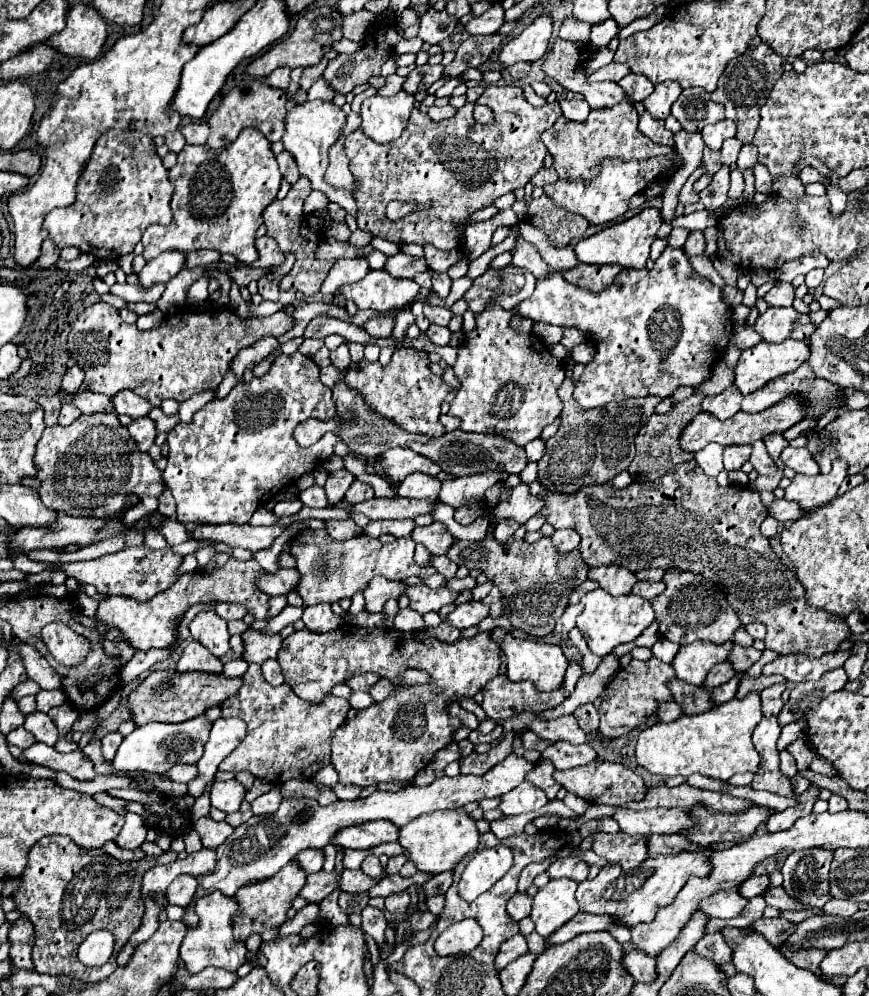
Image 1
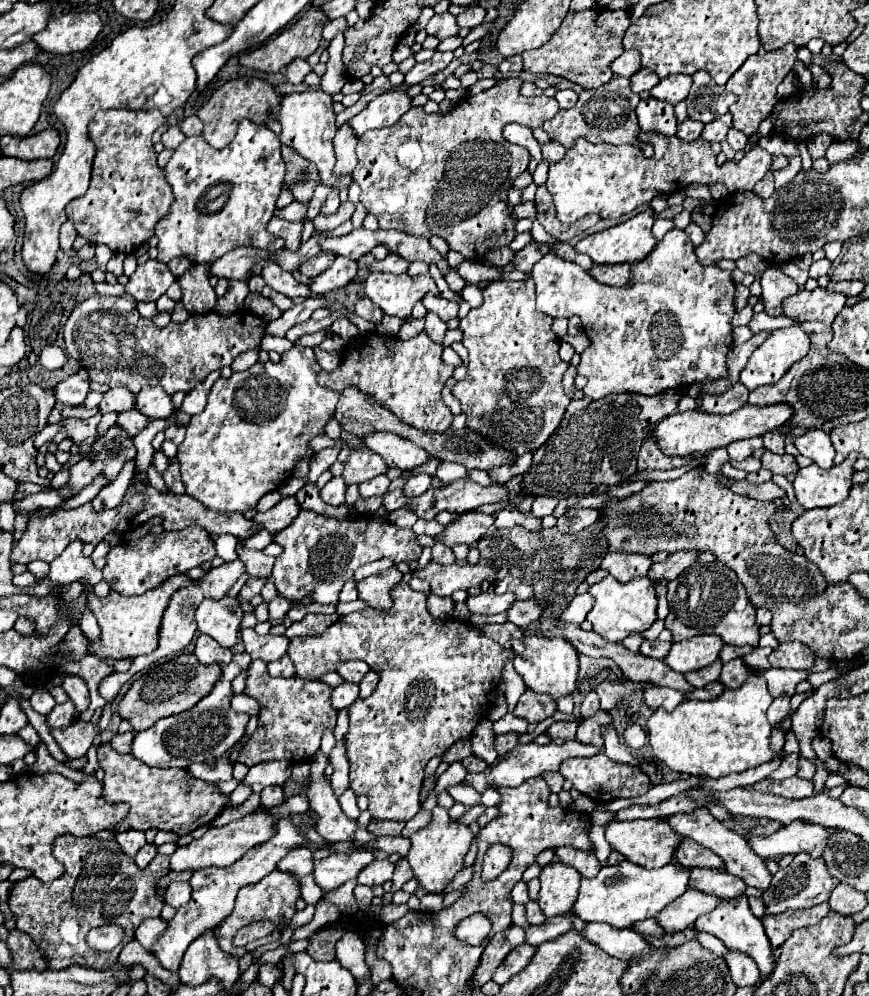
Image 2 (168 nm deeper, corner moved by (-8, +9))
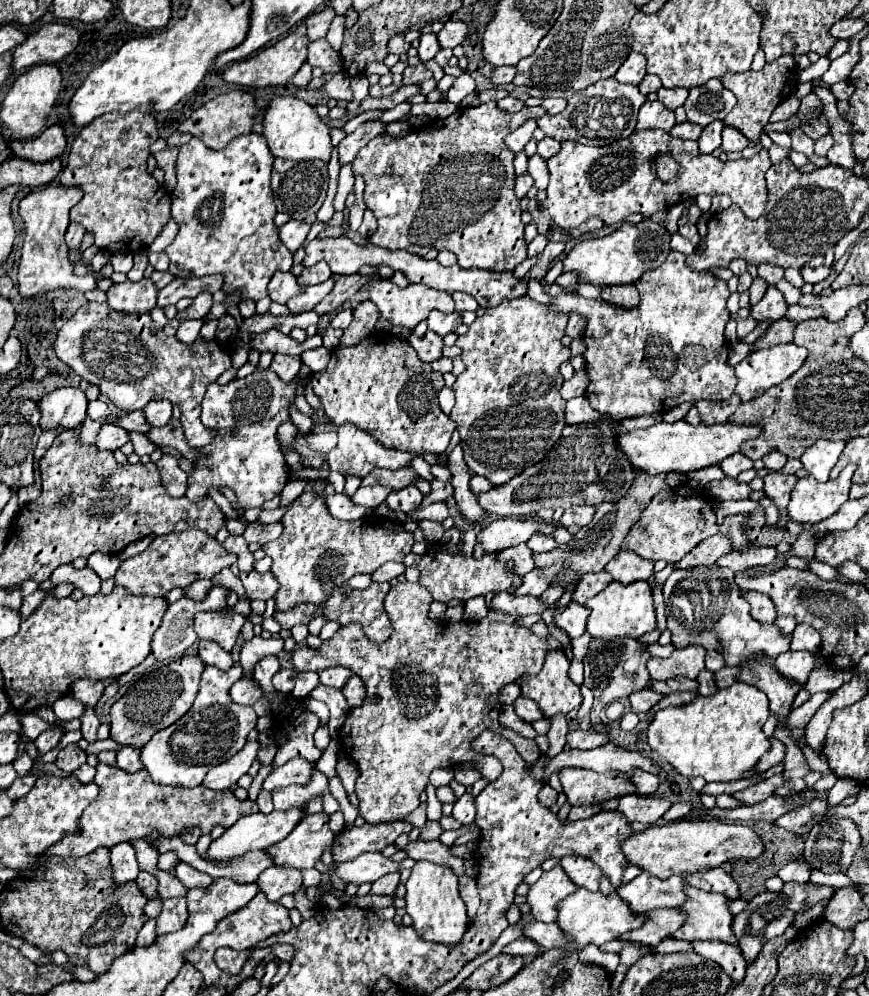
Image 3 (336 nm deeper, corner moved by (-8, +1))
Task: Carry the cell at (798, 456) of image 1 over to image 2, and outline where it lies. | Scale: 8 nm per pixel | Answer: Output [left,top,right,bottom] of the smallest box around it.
[796,429,834,469]

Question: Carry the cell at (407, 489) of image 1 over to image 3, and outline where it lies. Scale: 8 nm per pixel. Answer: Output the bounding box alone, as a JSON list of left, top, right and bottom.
[386,485,422,513]

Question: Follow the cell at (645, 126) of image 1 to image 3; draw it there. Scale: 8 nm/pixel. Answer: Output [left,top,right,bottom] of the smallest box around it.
[636,101,676,131]

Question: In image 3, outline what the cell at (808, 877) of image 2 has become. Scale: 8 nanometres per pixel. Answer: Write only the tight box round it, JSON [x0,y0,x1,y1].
[732,883,834,965]

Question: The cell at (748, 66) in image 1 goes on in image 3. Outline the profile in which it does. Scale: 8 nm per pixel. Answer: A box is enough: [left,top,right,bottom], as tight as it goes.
[722,55,798,141]

